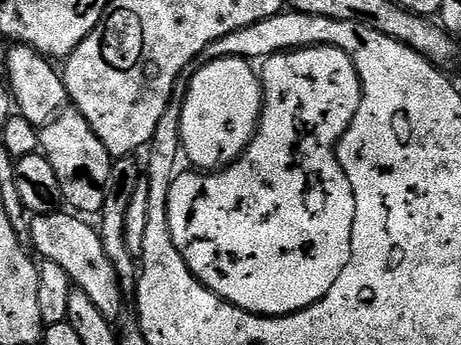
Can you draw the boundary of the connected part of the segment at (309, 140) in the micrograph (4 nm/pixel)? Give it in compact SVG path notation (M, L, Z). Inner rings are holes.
M316 45L276 53L267 57L261 67L263 67L260 68L262 110L257 134L253 136L245 151L229 166L212 173L198 170L179 173L173 179L168 191L168 201L172 204L172 230L175 233L176 244L179 250L186 255L191 272L204 285L210 286L216 294L220 294L220 284L224 284L224 280L228 280L228 272L232 272L232 264L236 264L236 268L240 268L240 272L244 272L244 268L252 268L252 276L248 276L248 272L244 272L244 280L248 280L248 284L240 284L240 288L236 288L236 292L248 292L248 304L244 304L241 308L264 316L284 316L286 313L308 308L319 298L328 294L331 286L334 286L339 275L346 268L345 260L348 258L354 197L349 192L350 180L347 178L346 172L342 170L337 150L346 130L349 129L350 122L353 121L354 114L360 107L363 107L363 92L353 60L337 47ZM284 292L288 292L288 296L292 296L292 300L288 300L288 304L284 304Z

